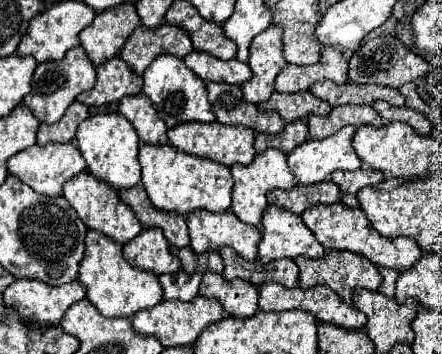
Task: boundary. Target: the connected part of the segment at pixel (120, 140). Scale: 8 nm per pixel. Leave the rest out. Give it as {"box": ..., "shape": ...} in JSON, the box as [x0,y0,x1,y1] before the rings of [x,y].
{"box":[77,112,141,190],"shape":[[[119,112],[115,114],[95,114],[83,120],[77,128],[77,146],[87,162],[87,170],[101,180],[105,180],[109,186],[121,190],[121,188],[133,188],[141,182],[141,166],[137,160],[139,150],[139,138],[133,128],[133,124]]]}

